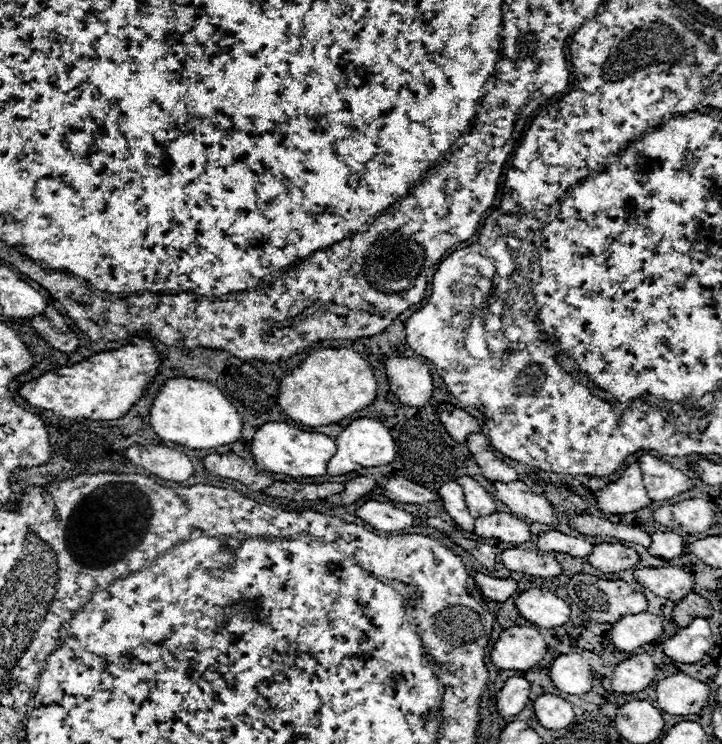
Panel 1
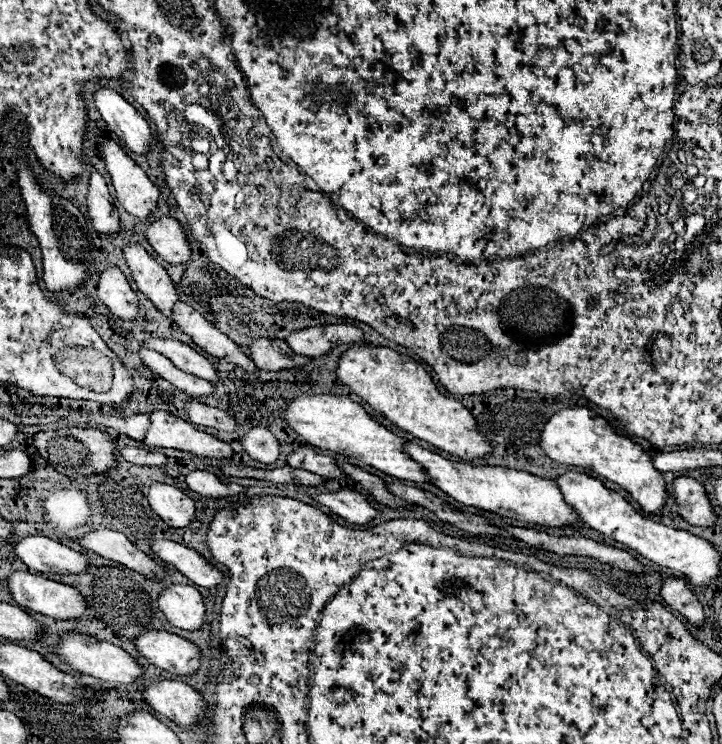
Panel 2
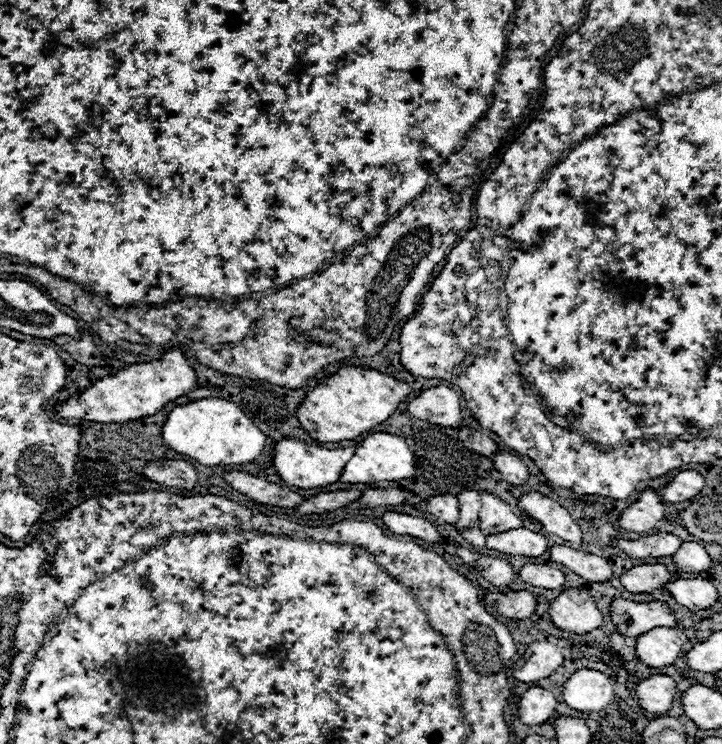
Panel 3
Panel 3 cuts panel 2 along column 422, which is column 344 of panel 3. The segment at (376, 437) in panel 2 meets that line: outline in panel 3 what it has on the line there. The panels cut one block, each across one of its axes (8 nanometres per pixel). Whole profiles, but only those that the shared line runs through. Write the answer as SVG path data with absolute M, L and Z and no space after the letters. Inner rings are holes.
M374 432L356 446L356 454L348 462L348 466L344 466L340 482L350 482L350 484L374 484L380 480L400 482L412 478L414 474L416 474L416 460L410 448L406 446L404 438L386 432Z

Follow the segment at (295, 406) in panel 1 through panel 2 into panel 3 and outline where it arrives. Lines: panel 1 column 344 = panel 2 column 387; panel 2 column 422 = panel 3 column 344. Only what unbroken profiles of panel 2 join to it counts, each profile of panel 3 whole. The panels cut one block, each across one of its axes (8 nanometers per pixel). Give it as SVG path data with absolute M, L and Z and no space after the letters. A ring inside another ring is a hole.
M344 366L336 374L324 378L300 404L296 416L302 428L318 442L342 442L354 440L364 432L370 432L376 424L386 422L398 408L398 404L412 394L406 382L400 382L388 374L372 368Z

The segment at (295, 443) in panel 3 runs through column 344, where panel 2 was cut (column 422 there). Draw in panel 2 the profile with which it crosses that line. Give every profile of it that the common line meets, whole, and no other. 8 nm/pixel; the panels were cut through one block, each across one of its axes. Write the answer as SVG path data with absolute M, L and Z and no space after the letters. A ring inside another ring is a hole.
M412 442L406 444L406 454L410 454L416 462L422 462L422 466L426 466L426 472L430 474L434 486L438 486L448 496L452 496L454 500L466 506L474 506L474 508L488 510L500 516L516 518L516 520L538 524L538 526L550 526L550 528L572 526L580 522L580 516L574 514L574 508L570 508L570 504L564 502L564 496L560 494L560 488L556 486L554 480L538 478L528 472L518 472L510 468L500 468L500 466L474 466L464 462L462 464L452 462Z

